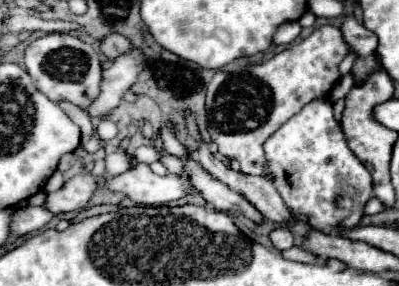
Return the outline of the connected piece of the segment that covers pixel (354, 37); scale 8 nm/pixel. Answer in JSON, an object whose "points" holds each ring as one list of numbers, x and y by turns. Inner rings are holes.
{"points":[[344,17,342,35,350,49,358,55,372,55,378,47,378,37,370,29,360,25,354,17]]}

